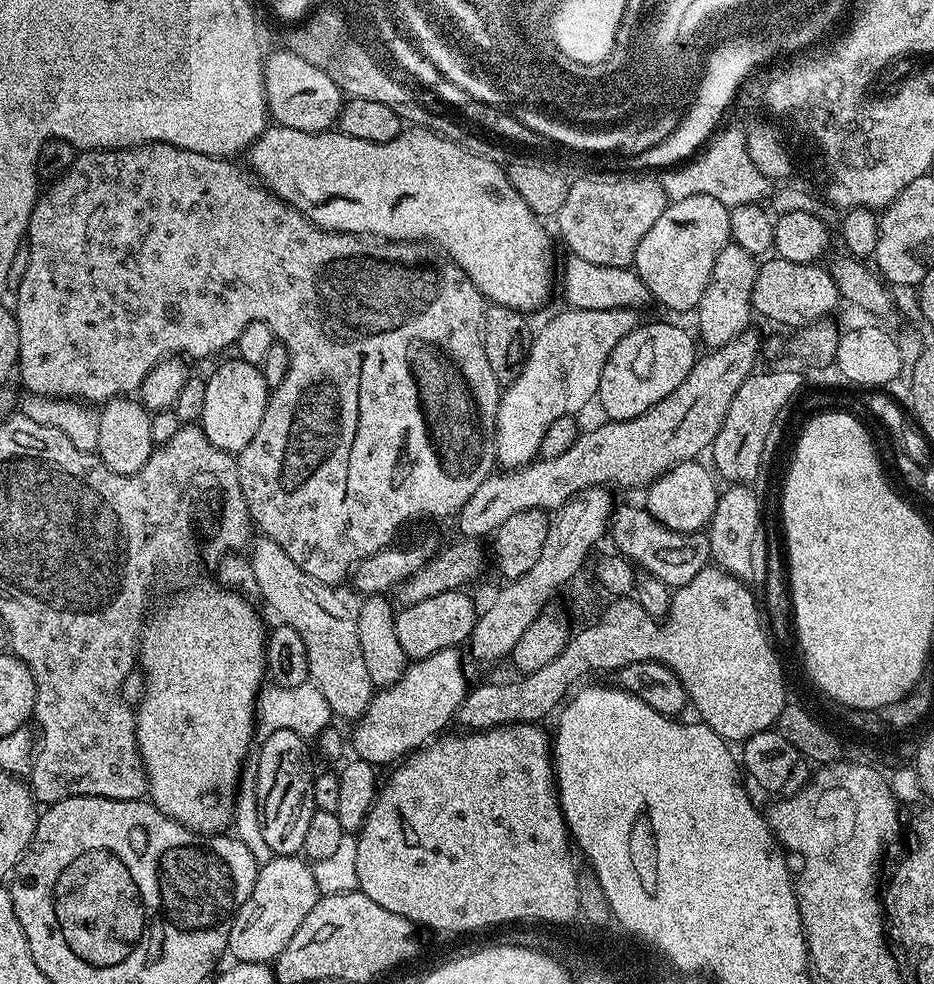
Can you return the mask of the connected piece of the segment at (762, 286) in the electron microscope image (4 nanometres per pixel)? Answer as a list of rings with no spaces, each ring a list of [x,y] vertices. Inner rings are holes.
[[[768,258],[759,265],[757,278],[752,291],[752,311],[757,317],[765,316],[776,324],[785,324],[788,330],[804,328],[808,324],[816,324],[821,318],[829,315],[828,311],[835,306],[837,290],[834,278],[827,267],[819,263],[803,264],[802,262],[786,262],[779,258]]]

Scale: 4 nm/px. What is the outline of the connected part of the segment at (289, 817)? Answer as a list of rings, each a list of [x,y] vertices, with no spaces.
[[[295,728],[276,730],[263,737],[260,757],[254,761],[258,774],[258,806],[262,838],[277,856],[295,856],[304,847],[303,831],[317,806],[314,802],[314,767],[308,744]]]

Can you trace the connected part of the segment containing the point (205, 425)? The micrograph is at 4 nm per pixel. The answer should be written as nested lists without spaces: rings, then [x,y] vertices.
[[[231,358],[225,364],[220,364],[213,370],[212,376],[206,379],[206,407],[202,410],[198,421],[199,427],[203,428],[206,438],[218,450],[238,454],[258,434],[258,426],[262,426],[262,414],[268,410],[268,397],[270,389],[266,378],[260,373],[259,367],[239,358]]]

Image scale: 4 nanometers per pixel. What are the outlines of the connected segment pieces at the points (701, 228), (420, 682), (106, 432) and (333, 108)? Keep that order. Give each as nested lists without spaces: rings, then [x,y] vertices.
[[[694,194],[694,198],[682,198],[669,203],[666,210],[662,210],[662,218],[646,230],[646,238],[638,242],[638,250],[634,261],[634,271],[642,278],[648,287],[649,297],[660,304],[665,304],[672,312],[691,313],[706,294],[706,286],[710,282],[715,260],[722,253],[724,247],[731,241],[730,209],[718,202],[718,198],[706,198],[706,194]]]
[[[447,648],[438,650],[438,654],[411,661],[394,686],[379,689],[368,709],[355,721],[353,728],[356,729],[352,732],[355,755],[373,766],[395,765],[417,748],[437,739],[447,729],[444,727],[453,723],[462,698],[470,691],[460,654],[460,648]]]
[[[169,358],[158,362],[150,370],[150,374],[146,374],[146,378],[140,383],[138,397],[140,396],[141,402],[148,407],[147,410],[138,401],[132,400],[136,398],[110,400],[99,409],[96,452],[103,464],[114,474],[123,476],[138,474],[138,470],[146,466],[154,447],[150,438],[150,422],[152,421],[150,413],[175,409],[178,393],[181,392],[182,386],[186,386],[190,375],[190,369],[183,363],[187,364],[183,359]]]
[[[281,50],[281,52],[274,53],[272,57],[267,57],[264,60],[264,93],[268,99],[268,115],[279,127],[289,128],[290,130],[302,130],[303,132],[327,132],[340,119],[340,110],[342,107],[342,99],[340,100],[340,96],[342,96],[341,87],[326,71],[319,69],[318,66],[311,65],[305,56],[299,57],[297,54],[290,53],[287,50]]]

